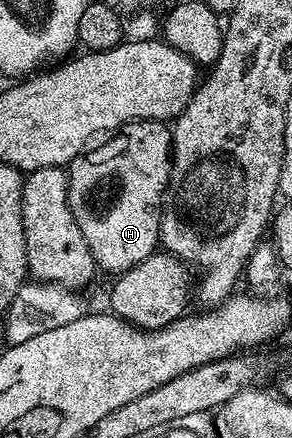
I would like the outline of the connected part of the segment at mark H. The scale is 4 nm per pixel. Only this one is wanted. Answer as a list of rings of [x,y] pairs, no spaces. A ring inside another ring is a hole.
[[[138,119],[136,122],[128,123],[125,127],[120,128],[104,141],[105,143],[101,147],[93,146],[91,149],[85,150],[77,159],[68,164],[66,168],[68,172],[68,204],[74,213],[74,221],[78,221],[78,229],[82,229],[82,237],[86,237],[86,245],[90,245],[90,253],[96,259],[97,268],[104,270],[105,267],[108,271],[123,273],[129,271],[134,265],[146,261],[146,257],[157,254],[158,248],[161,246],[160,216],[166,203],[168,180],[172,177],[172,132],[163,122],[155,119]]]

